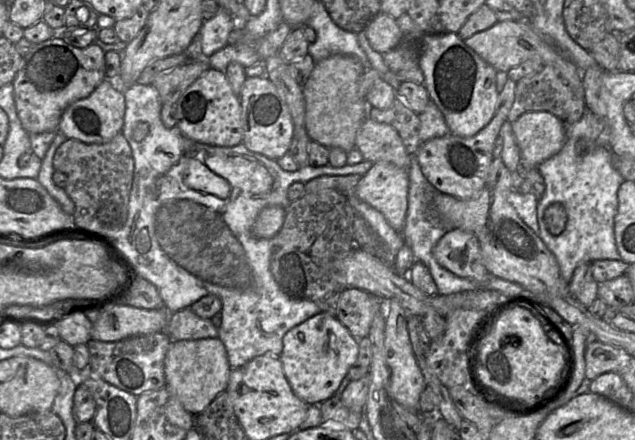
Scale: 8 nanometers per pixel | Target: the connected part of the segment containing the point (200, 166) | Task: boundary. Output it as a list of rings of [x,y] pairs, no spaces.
[[[184,156],[184,165],[188,165],[188,174],[185,182],[190,187],[202,191],[214,193],[220,198],[227,198],[230,194],[231,186],[221,176],[214,172],[206,170],[204,167],[204,159],[200,156]]]

